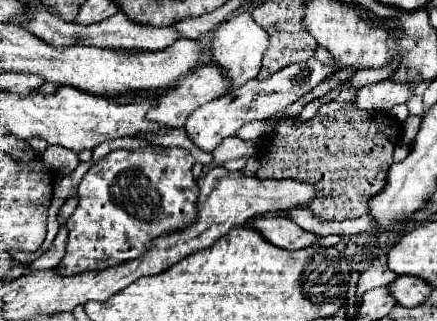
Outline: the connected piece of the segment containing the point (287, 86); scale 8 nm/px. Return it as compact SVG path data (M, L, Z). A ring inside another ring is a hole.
M308 59L304 63L290 63L284 69L268 75L266 79L250 79L248 83L244 83L242 87L226 93L224 97L210 101L208 105L202 105L200 109L196 109L196 113L192 113L192 117L188 117L186 121L186 131L190 135L190 139L204 151L214 151L224 137L234 135L242 125L252 123L252 121L266 121L276 117L280 111L284 111L288 105L296 103L302 95L306 95L308 91L312 91L318 83L324 81L324 77L328 73L332 73L336 69L336 63L330 61L330 65L322 65L316 59Z

